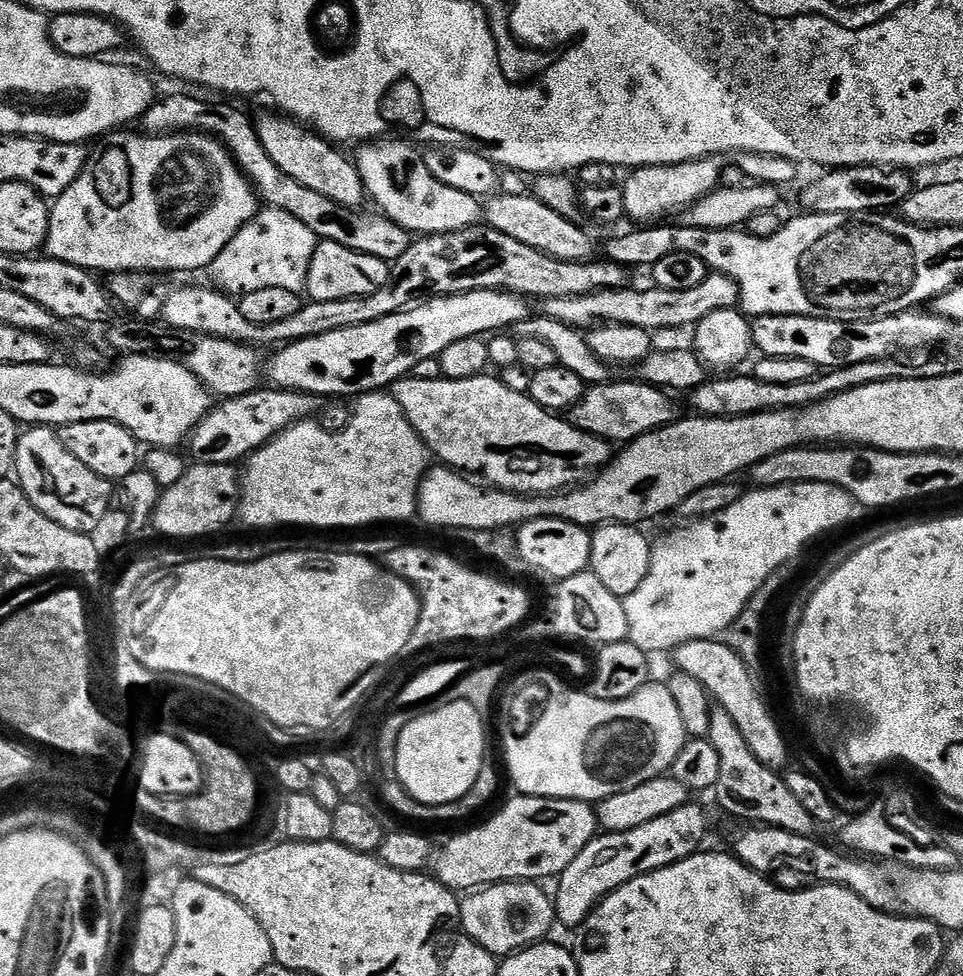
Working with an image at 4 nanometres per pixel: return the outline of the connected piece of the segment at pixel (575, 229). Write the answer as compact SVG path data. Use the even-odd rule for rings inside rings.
M508 192L505 196L500 195L493 195L483 205L482 216L487 227L502 234L510 234L510 238L515 238L526 246L534 246L534 250L542 250L542 254L550 254L554 258L591 260L597 255L591 238L575 224L575 219L550 210L550 206L546 206L532 194L519 196L516 192Z

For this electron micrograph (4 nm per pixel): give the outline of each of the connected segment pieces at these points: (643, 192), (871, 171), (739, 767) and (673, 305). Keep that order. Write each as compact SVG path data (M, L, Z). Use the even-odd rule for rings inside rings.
M707 156L701 160L691 160L681 164L631 169L625 175L628 177L622 180L625 217L629 221L637 220L635 223L640 226L652 226L675 217L718 187L719 180L716 179L719 178L724 163L721 157Z
M859 164L853 168L838 168L823 173L813 184L804 188L800 196L801 209L818 214L854 214L892 210L903 205L904 199L914 191L914 183L907 171L882 164Z
M713 707L710 718L708 741L718 750L718 782L714 789L714 797L732 816L746 821L752 826L765 828L781 828L790 834L812 836L817 831L816 819L790 794L790 786L786 786L784 776L777 769L768 768L758 758L754 758L754 750L746 746L746 738L742 738L742 730L738 730L738 722L730 718L726 709Z
M709 271L708 277L690 290L662 290L655 286L632 287L608 288L605 292L595 292L585 296L546 300L543 301L542 312L543 315L554 318L558 322L566 322L566 326L581 330L595 328L599 324L621 324L653 330L695 325L702 322L706 314L714 314L714 310L736 308L740 303L740 291L734 278L721 272Z

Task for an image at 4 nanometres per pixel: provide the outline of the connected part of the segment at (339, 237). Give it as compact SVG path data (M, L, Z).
M168 96L165 100L163 97L144 111L143 124L143 131L154 136L204 132L207 136L216 137L236 159L236 165L244 171L255 188L257 197L263 203L265 200L268 208L281 208L286 210L286 214L294 214L294 218L298 218L298 222L302 222L320 240L338 242L338 246L350 246L350 250L374 254L389 262L402 258L402 254L406 254L413 242L413 233L407 232L387 216L371 216L364 212L365 210L344 208L338 202L330 202L330 198L322 198L322 194L317 194L314 190L306 190L302 182L294 182L294 178L274 166L274 158L266 154L266 146L262 146L258 138L253 117L248 117L242 109L235 108L232 104L211 104L210 101L199 100L196 96Z

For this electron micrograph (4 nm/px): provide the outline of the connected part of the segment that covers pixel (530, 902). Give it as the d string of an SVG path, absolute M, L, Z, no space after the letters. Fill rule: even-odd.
M509 882L467 893L460 902L459 927L464 928L463 935L497 958L507 958L531 944L547 941L548 931L557 923L556 906L553 897L540 888L536 882Z

